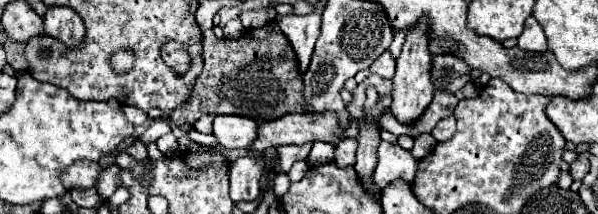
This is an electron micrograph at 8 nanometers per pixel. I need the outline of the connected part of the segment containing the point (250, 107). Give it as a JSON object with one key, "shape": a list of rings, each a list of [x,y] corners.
{"shape":[[[277,21],[267,27],[249,29],[241,39],[217,39],[213,29],[203,33],[203,71],[197,77],[193,97],[183,107],[183,111],[175,109],[171,113],[171,121],[181,125],[193,125],[197,115],[215,113],[215,115],[245,115],[259,123],[283,117],[287,113],[303,113],[305,107],[301,103],[303,95],[303,75],[297,67],[297,57],[293,55],[293,47],[289,47],[289,39],[281,35]]]}

